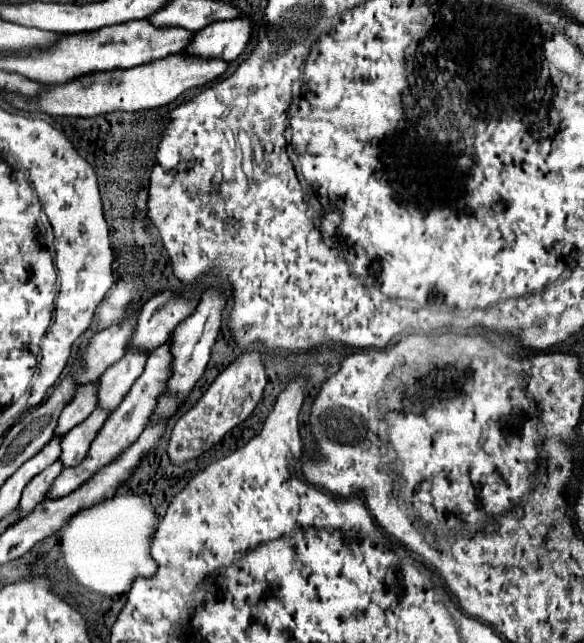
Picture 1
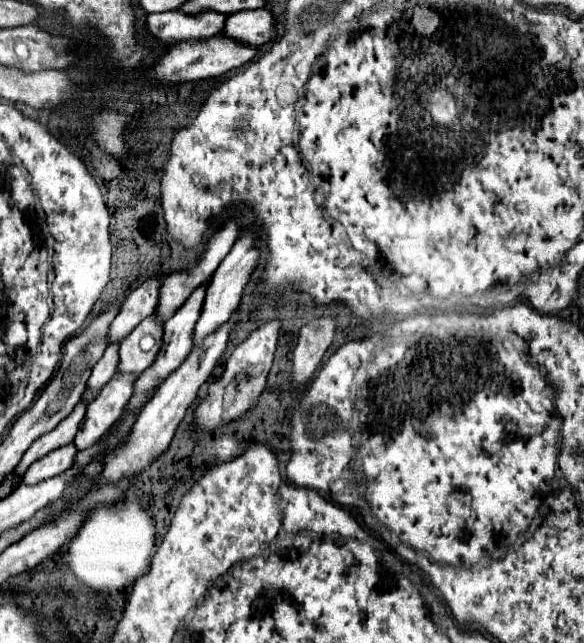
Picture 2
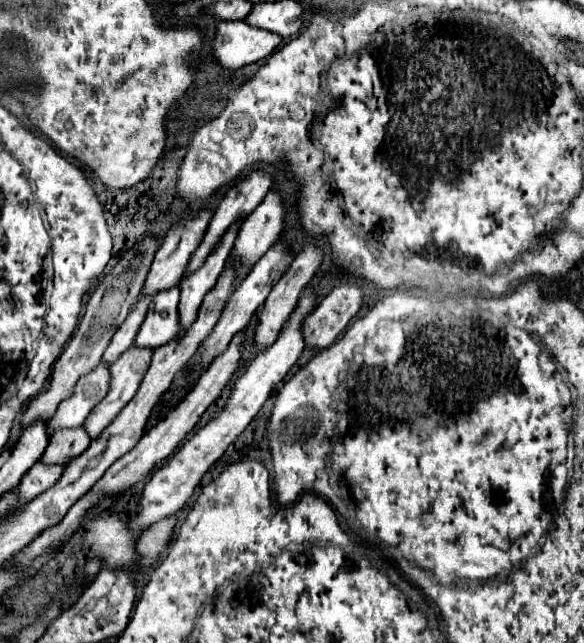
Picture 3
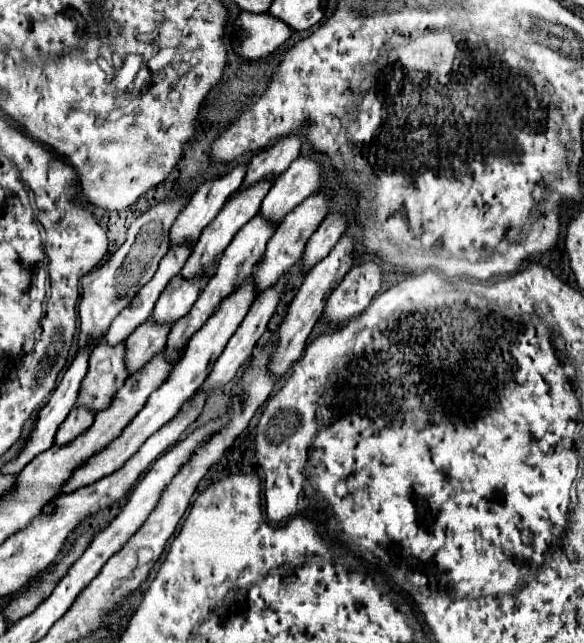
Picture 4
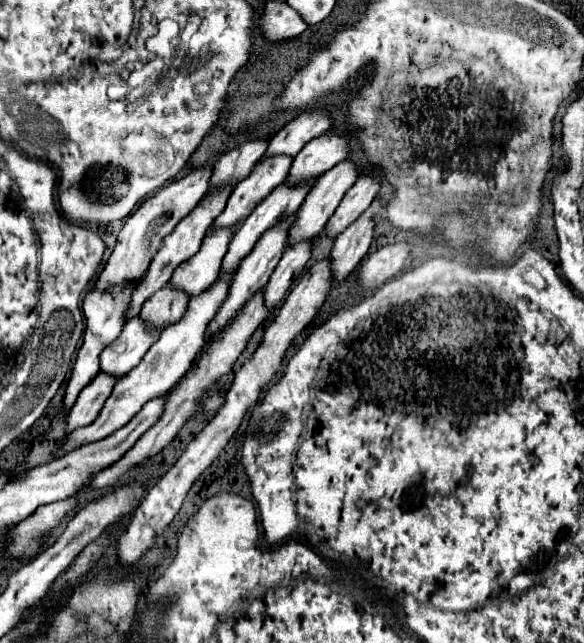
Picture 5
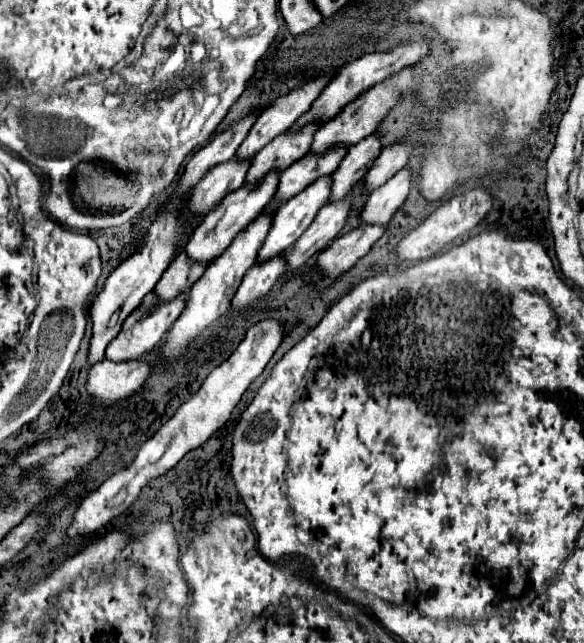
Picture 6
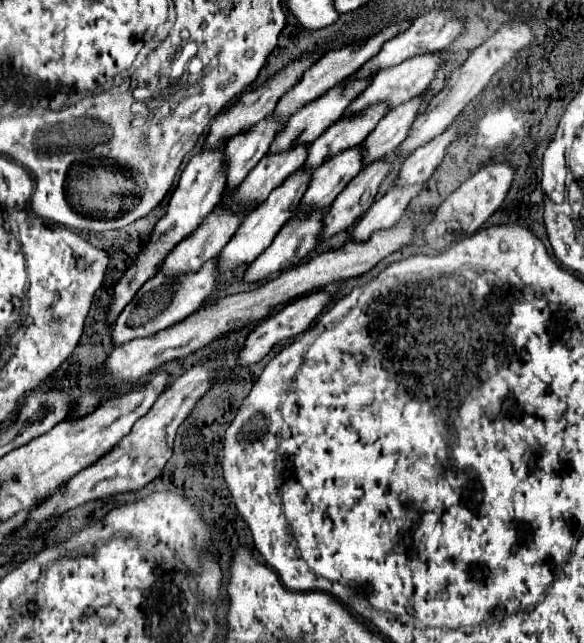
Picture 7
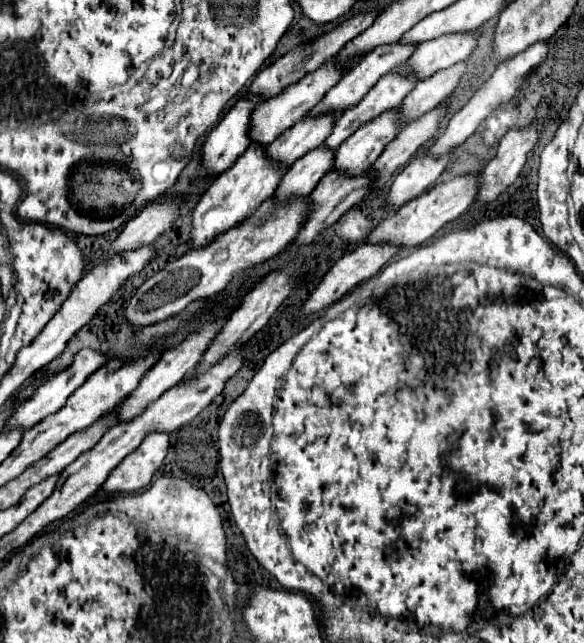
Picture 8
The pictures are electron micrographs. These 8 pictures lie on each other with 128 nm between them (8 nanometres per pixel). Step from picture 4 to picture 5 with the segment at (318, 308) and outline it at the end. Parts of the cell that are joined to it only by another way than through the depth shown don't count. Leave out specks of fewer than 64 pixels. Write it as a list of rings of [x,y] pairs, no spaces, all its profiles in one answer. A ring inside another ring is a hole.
[[[374,198],[368,210],[360,214],[356,222],[352,222],[342,234],[338,234],[332,248],[332,274],[334,282],[342,282],[368,254],[368,248],[374,238],[374,226],[380,210],[384,208],[382,198]]]

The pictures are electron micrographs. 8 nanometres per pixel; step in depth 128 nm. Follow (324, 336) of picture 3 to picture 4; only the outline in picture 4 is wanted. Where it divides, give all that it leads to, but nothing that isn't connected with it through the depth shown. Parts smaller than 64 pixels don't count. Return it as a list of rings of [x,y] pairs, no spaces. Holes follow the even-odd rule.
[[[364,262],[354,266],[342,284],[330,294],[326,302],[326,320],[332,324],[346,322],[358,316],[370,300],[378,294],[382,284],[382,266],[376,262]]]

